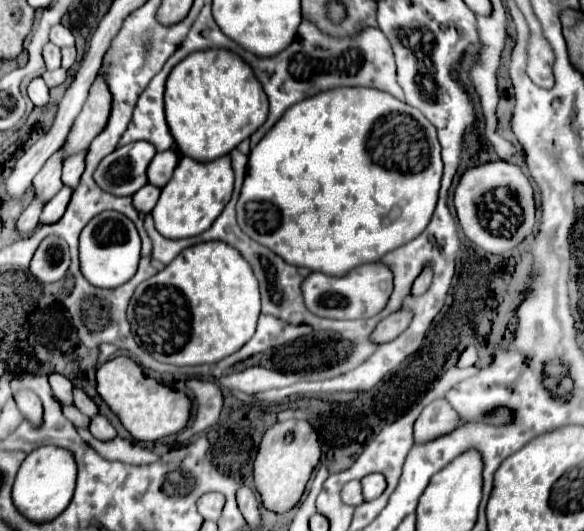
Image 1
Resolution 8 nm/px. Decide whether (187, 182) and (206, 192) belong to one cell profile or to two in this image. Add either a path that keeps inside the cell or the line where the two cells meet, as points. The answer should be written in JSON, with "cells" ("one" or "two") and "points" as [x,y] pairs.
{"cells":"one","points":[[205,185]]}

